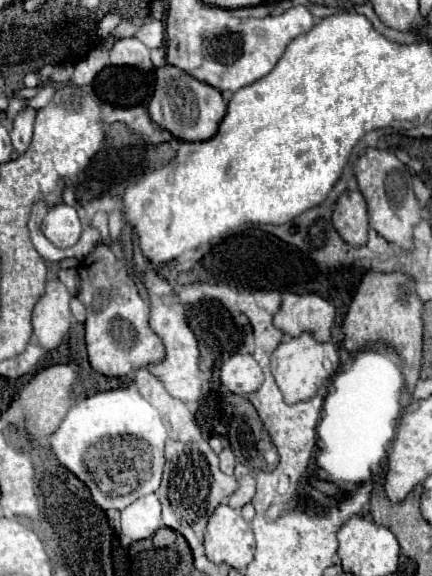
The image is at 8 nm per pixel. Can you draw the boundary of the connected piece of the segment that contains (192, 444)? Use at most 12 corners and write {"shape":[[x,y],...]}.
{"shape":[[143,367],[135,387],[165,425],[163,523],[191,547],[237,489],[183,401]]}

